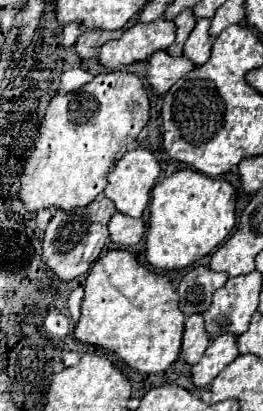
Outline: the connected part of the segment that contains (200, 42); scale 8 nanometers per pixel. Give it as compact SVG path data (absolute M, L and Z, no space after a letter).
M197 20L195 30L191 32L189 40L183 46L183 54L195 62L195 66L201 66L209 60L213 38L209 36L209 24L211 20Z

